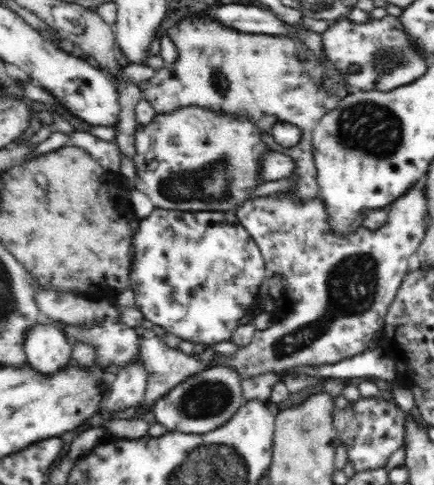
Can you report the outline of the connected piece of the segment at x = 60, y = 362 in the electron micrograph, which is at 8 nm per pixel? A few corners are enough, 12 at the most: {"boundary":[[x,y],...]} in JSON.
{"boundary":[[57,323],[24,335],[28,363],[42,375],[71,363],[72,344]]}

